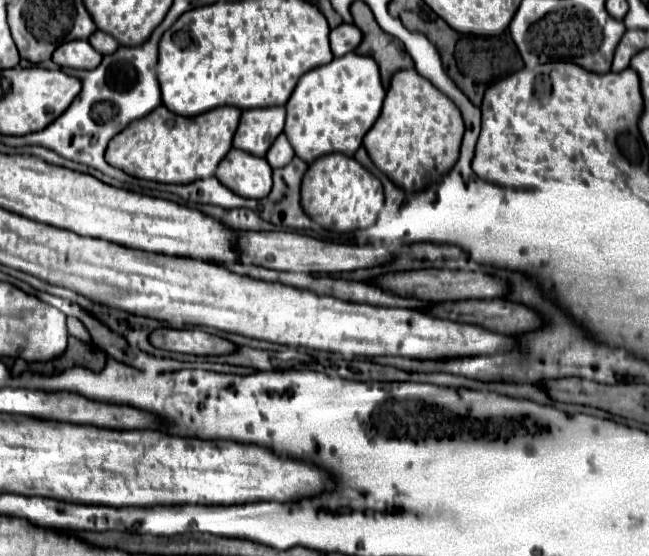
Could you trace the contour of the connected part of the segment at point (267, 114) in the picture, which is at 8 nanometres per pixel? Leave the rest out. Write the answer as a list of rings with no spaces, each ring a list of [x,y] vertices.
[[[253,108],[241,112],[239,128],[233,136],[233,146],[255,156],[265,156],[273,140],[283,132],[285,108]]]

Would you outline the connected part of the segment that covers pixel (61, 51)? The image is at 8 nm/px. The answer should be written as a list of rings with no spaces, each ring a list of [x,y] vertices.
[[[73,40],[61,44],[53,52],[53,62],[61,68],[77,68],[77,70],[93,70],[101,62],[101,54],[89,46],[87,40]]]

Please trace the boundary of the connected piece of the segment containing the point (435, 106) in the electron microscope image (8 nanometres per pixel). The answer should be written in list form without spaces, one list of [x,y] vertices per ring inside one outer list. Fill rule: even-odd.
[[[399,70],[391,78],[391,86],[387,90],[381,116],[377,118],[377,122],[373,124],[369,134],[365,134],[363,146],[369,154],[369,158],[373,160],[373,164],[395,186],[403,188],[405,192],[421,192],[427,186],[439,182],[455,166],[455,162],[459,158],[461,138],[463,138],[463,118],[461,118],[461,112],[457,110],[457,106],[445,94],[441,94],[429,80],[421,78],[417,74],[417,70]]]

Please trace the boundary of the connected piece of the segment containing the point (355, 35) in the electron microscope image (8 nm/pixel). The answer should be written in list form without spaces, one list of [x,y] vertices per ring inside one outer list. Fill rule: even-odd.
[[[341,24],[331,30],[331,50],[335,56],[353,52],[361,42],[361,30],[355,24]]]

